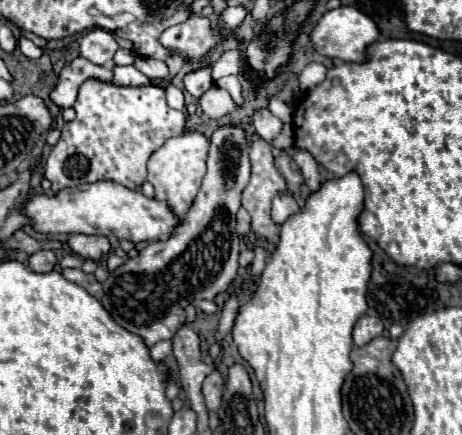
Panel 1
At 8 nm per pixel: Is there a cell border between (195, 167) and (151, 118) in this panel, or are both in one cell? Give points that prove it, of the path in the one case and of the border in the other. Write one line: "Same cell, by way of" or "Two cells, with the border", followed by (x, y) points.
Two cells, with the border (146, 182), (148, 177), (146, 164), (149, 157), (167, 139), (178, 137), (186, 130)

